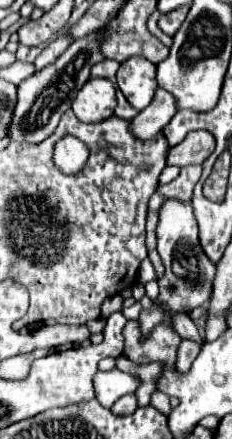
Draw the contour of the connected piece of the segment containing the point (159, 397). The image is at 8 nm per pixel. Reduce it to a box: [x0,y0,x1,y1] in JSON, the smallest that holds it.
[150,391,172,417]

